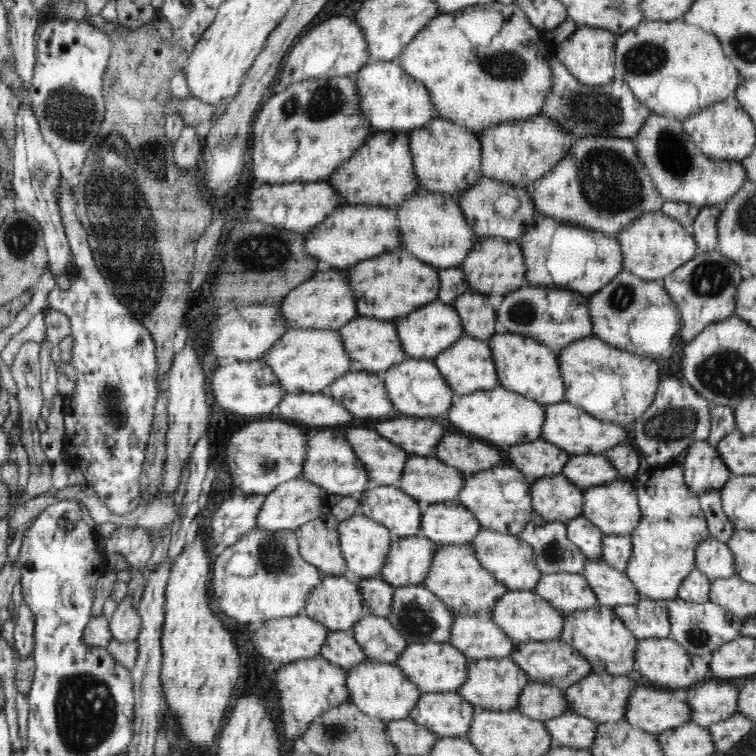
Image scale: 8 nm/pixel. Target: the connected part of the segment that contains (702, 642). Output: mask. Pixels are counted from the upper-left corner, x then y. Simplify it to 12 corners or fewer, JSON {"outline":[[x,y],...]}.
{"outline":[[712,601],[666,603],[670,638],[706,658],[740,636]]}

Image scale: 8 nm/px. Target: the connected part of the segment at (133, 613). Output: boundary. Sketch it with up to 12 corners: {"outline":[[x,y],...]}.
{"outline":[[127,596],[109,617],[112,641],[137,640],[141,618]]}

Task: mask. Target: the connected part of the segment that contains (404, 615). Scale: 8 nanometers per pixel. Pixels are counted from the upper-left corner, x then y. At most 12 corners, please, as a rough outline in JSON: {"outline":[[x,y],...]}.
{"outline":[[423,585],[393,587],[387,619],[408,644],[450,640],[454,616]]}

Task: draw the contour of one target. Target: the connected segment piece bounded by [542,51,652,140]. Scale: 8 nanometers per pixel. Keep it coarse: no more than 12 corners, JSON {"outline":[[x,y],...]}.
{"outline":[[546,57],[542,114],[574,139],[634,140],[652,111],[617,76],[602,87]]}

